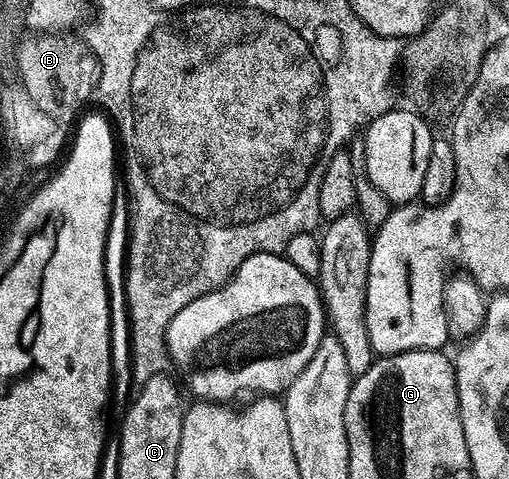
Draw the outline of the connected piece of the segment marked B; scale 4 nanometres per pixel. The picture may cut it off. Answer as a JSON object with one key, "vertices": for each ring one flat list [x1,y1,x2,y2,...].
{"vertices":[[40,33,28,35,19,46,17,64,19,66,19,76,21,78,22,91,29,95,34,103,37,101,37,92,53,92,53,82,59,82,59,86,73,86,75,88,75,115,87,104,87,100,92,99,97,79,98,66,94,55,81,40,71,38,67,34]]}

